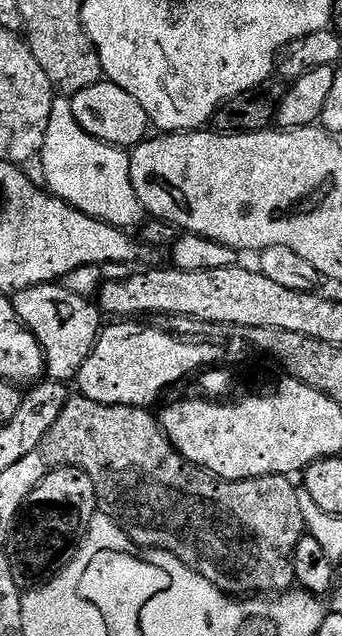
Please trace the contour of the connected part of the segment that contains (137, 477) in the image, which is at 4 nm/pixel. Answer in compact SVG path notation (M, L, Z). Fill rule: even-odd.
M80 394L70 395L68 402L63 406L63 414L55 418L55 426L47 430L39 449L45 458L46 465L59 468L78 468L83 470L95 482L97 487L97 502L100 511L117 521L118 526L141 548L158 548L164 552L175 554L191 570L195 570L207 582L211 582L226 596L234 598L269 598L274 594L284 594L294 587L295 570L293 569L293 555L297 543L306 535L305 511L299 506L298 489L293 489L292 479L289 476L260 476L250 480L223 480L214 476L198 464L184 460L177 453L177 448L169 441L167 434L161 429L161 421L156 415L152 416L149 408L128 408L118 404L100 404L91 402L91 398Z

